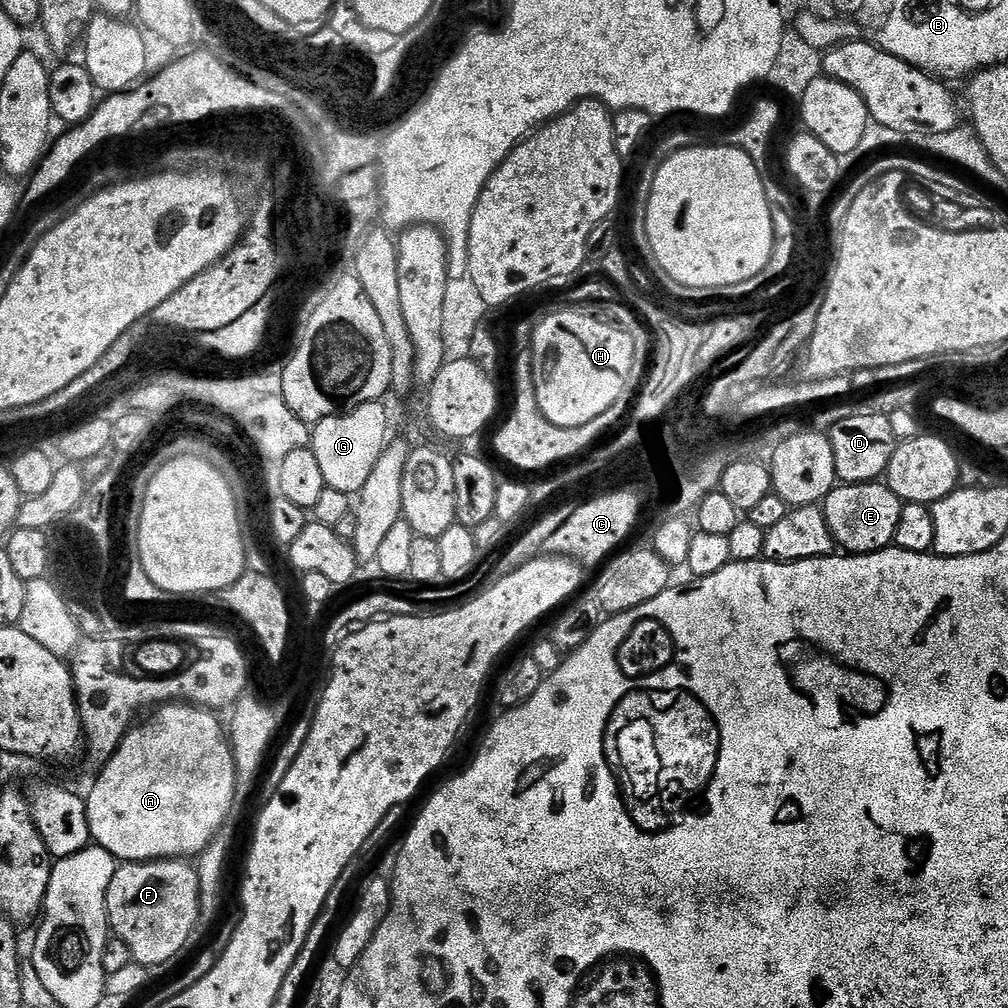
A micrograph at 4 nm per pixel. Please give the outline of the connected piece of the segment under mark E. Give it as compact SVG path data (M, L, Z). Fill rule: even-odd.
M887 483L842 484L830 490L822 502L824 517L828 528L835 537L837 545L845 553L853 556L881 552L884 548L893 547L898 530L898 517L902 515L904 501L888 488Z

